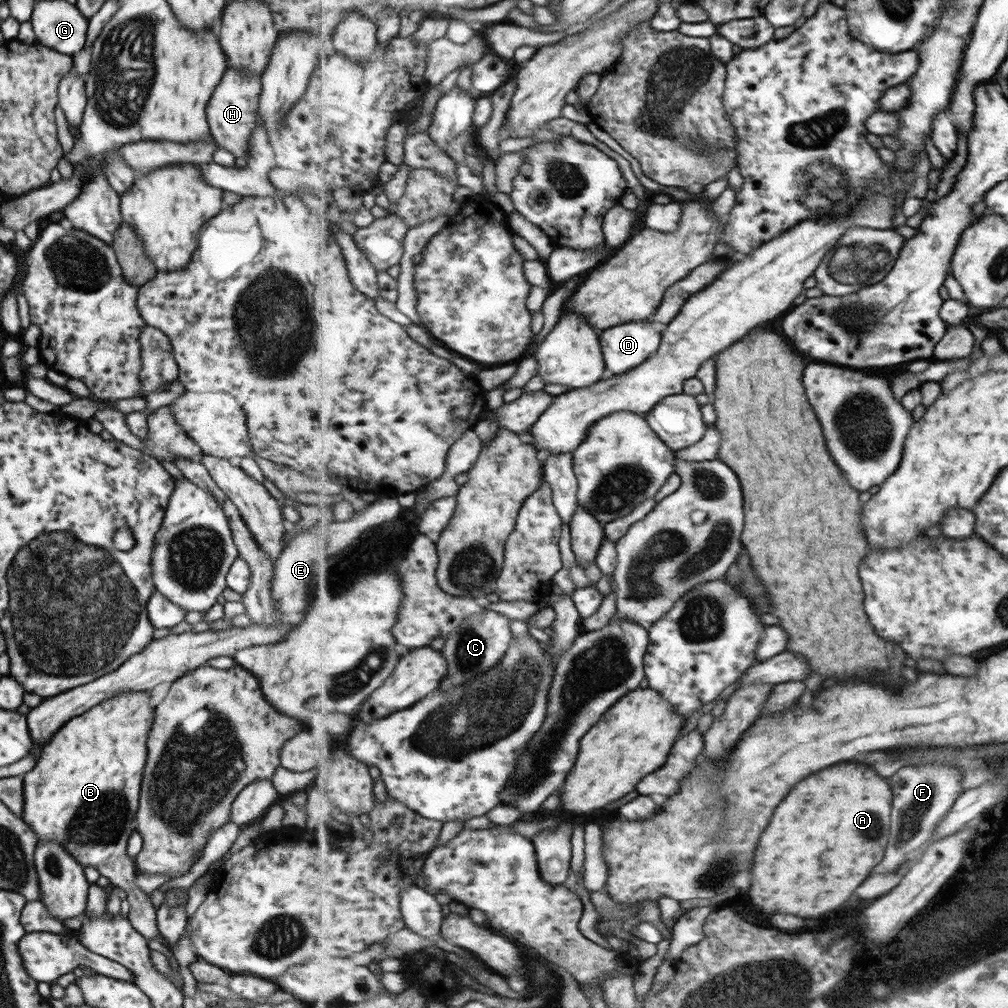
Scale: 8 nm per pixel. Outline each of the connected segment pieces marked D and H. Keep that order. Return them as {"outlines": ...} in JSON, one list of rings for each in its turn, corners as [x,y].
{"outlines":[[[[627,322],[605,329],[600,335],[609,375],[639,367],[660,350],[663,335],[651,322]]],[[[227,68],[212,96],[205,107],[205,117],[207,120],[210,137],[216,141],[219,148],[225,148],[231,152],[235,158],[244,158],[249,148],[248,140],[257,120],[257,103],[259,101],[259,92],[261,91],[260,78],[247,72],[239,72],[233,68]]]]}

